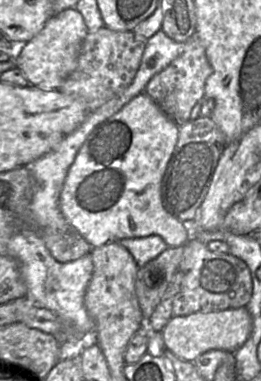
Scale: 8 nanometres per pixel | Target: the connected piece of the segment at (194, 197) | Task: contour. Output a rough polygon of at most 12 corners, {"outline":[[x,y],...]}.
{"outline":[[211,117],[179,125],[161,182],[194,220],[227,140]]}

